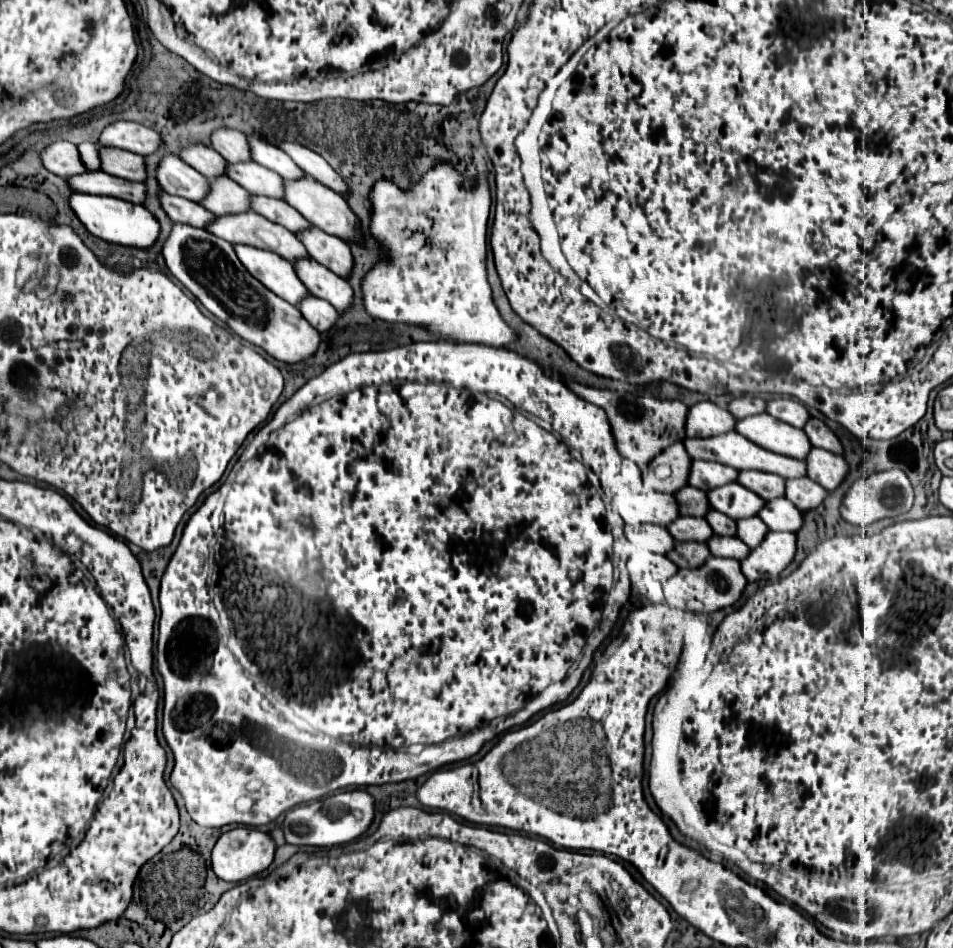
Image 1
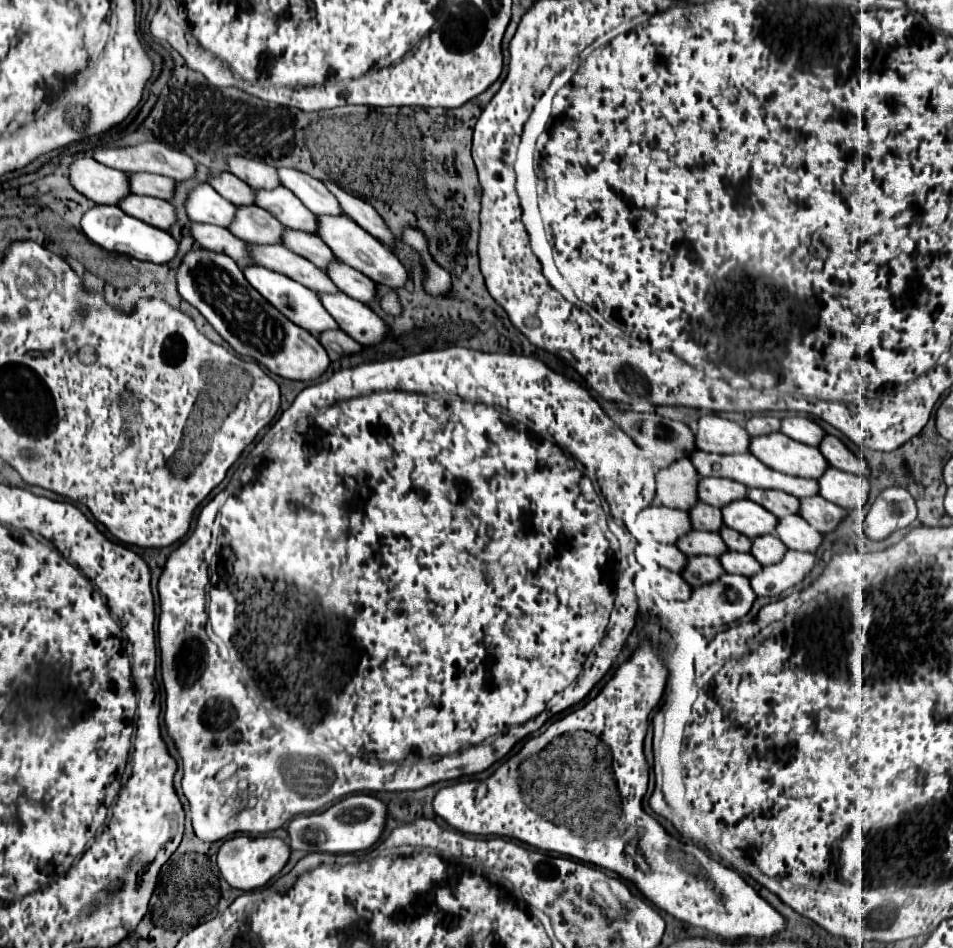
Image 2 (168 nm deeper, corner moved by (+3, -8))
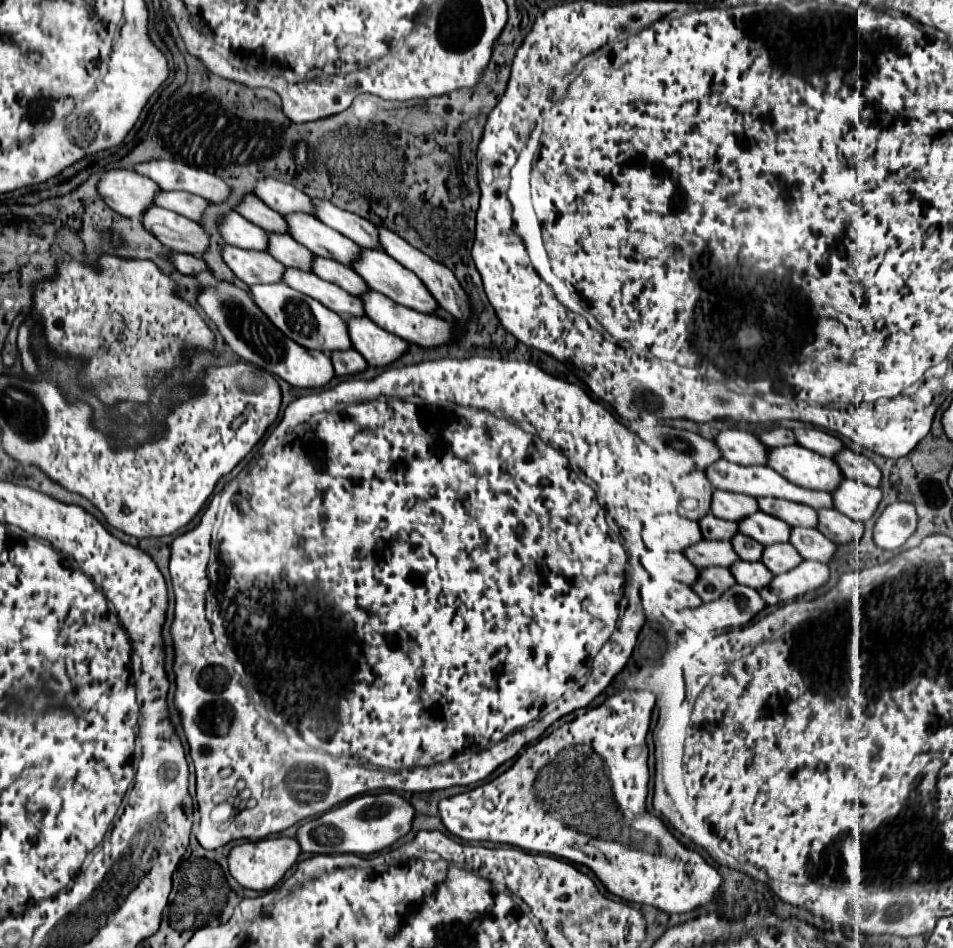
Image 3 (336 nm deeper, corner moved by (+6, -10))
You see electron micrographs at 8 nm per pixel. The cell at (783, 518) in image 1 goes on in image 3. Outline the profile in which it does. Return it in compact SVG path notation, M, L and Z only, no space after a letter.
M794 527L790 543L798 549L798 553L804 559L830 563L834 557L838 545L832 543L828 537L824 537L818 529L806 529L806 527Z

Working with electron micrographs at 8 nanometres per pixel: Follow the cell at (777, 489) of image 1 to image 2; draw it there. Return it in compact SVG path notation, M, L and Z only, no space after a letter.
M749 489L747 499L759 503L767 511L771 511L775 517L783 517L783 515L791 515L799 511L797 497L783 491L775 491L775 489Z

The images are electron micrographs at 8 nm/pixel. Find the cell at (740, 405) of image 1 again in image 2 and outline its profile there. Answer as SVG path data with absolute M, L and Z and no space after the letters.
M753 415L743 423L745 431L755 437L755 435L767 435L773 431L779 431L779 419L771 415Z

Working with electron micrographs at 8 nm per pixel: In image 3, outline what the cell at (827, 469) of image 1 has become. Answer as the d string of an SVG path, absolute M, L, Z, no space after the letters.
M844 479L840 487L832 493L832 497L834 497L834 507L840 513L848 515L854 521L864 523L876 513L878 503L882 501L882 491L878 487L870 487L860 481Z

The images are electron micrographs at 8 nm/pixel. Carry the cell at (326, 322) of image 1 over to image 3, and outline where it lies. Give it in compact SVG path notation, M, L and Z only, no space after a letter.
M356 349L336 351L330 355L330 359L334 363L336 375L356 375L356 373L362 373L368 369L368 363Z

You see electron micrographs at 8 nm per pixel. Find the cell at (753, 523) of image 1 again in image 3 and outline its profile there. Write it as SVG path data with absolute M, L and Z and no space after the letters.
M778 543L778 545L770 545L764 549L762 555L762 563L776 575L776 573L786 573L788 569L794 569L796 565L800 565L802 557L800 553L796 553L794 545L790 543Z

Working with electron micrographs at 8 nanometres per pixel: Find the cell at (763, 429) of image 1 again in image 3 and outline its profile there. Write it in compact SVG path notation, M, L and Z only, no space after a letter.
M802 445L770 449L768 455L768 465L800 487L832 493L832 489L836 489L844 479L834 459L822 457Z

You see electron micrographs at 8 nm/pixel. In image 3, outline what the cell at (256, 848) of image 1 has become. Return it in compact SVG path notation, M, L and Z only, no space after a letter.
M272 837L272 839L262 839L258 843L242 843L230 851L230 857L228 857L230 873L242 887L248 887L254 891L268 891L296 863L300 851L302 849L298 841L288 837Z

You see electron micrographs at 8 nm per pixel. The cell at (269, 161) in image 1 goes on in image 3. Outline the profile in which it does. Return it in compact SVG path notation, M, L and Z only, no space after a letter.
M314 199L314 205L318 207L318 219L322 223L326 223L328 227L336 229L338 233L346 235L348 239L352 239L356 245L368 249L380 249L380 241L378 241L378 233L376 233L376 225L354 215L348 211L338 209L336 205L332 205L330 201L322 201L322 199Z

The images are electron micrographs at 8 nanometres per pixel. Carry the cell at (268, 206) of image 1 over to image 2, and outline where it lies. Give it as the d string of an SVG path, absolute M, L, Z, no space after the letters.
M283 227L283 245L295 251L297 255L303 255L311 263L315 263L319 269L327 267L327 263L333 259L333 251L315 233Z

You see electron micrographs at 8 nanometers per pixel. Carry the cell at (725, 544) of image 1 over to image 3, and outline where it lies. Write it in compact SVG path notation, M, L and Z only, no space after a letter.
M738 561L736 565L732 565L730 571L740 585L746 585L752 589L764 589L764 585L768 585L768 581L772 581L772 577L774 577L766 569L766 565L762 565L760 561L756 561L756 563Z

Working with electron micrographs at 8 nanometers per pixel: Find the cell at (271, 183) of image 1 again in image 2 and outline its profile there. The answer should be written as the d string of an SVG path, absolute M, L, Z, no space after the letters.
M281 185L275 189L255 189L255 203L269 211L285 227L295 227L309 233L317 231L313 213L299 201L299 197Z

